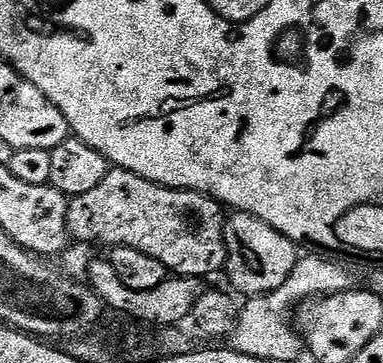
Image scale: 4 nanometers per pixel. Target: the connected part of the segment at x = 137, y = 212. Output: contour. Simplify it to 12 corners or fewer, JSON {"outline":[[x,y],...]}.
{"outline":[[118,167],[68,201],[73,241],[225,271],[224,205]]}

